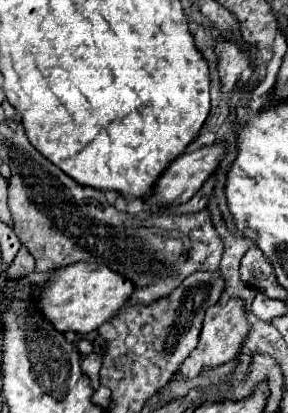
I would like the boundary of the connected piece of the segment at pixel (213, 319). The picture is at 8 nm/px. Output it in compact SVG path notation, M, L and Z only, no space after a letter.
M231 297L225 305L217 303L213 305L211 309L207 309L205 313L205 321L203 321L203 329L201 329L201 339L199 339L199 345L195 347L195 351L183 361L181 365L181 375L183 377L195 377L203 367L217 367L217 365L223 365L231 359L237 357L239 353L239 347L245 343L249 331L251 331L251 325L245 317L245 301L239 299L239 297Z

